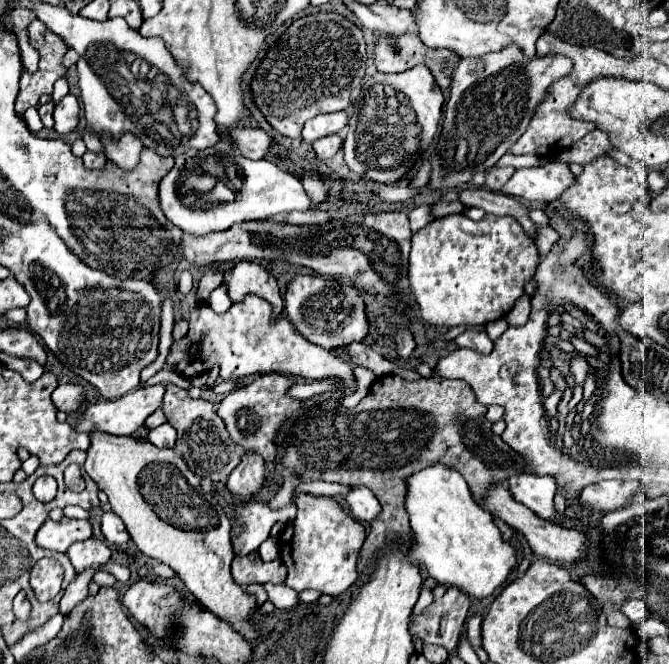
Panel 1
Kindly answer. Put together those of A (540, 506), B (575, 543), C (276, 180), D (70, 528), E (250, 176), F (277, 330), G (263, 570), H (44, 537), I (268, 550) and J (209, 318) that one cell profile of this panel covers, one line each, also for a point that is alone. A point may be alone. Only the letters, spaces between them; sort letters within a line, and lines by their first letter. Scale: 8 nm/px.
A
B
C E
D H
F J
G
I

